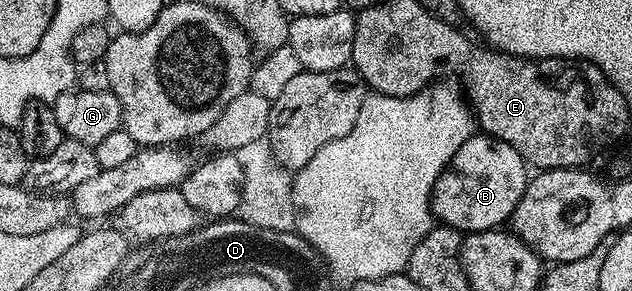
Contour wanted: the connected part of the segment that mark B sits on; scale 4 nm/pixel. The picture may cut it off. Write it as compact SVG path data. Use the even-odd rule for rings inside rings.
M474 133L452 155L452 162L441 170L440 179L432 191L432 213L443 226L453 227L461 233L474 231L490 231L500 229L511 220L518 201L526 193L530 178L529 164L518 153L518 149L510 149L506 141L495 139L492 135Z

